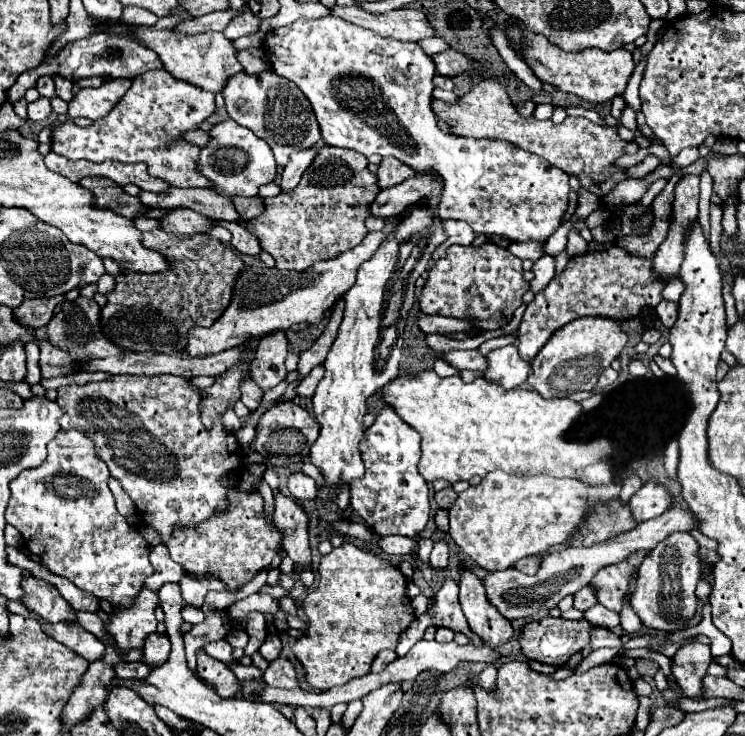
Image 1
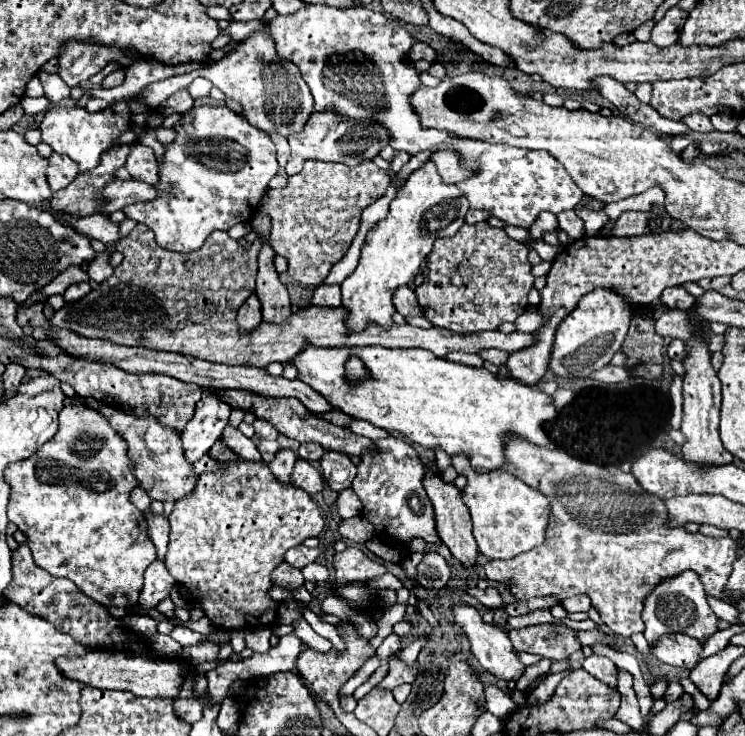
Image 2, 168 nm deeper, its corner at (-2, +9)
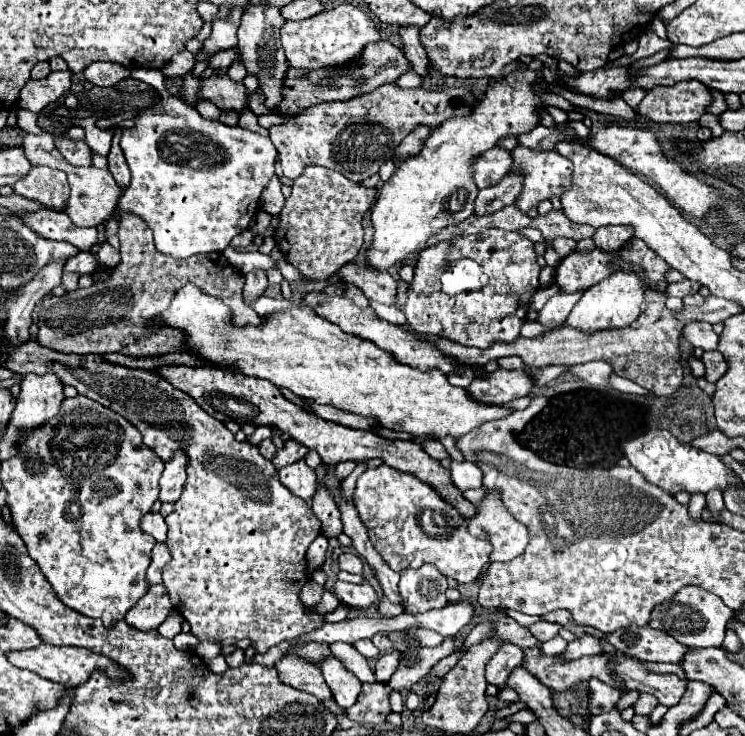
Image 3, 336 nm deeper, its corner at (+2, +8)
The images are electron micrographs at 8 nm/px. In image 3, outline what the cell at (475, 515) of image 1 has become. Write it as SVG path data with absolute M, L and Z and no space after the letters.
M486 492L484 502L478 506L478 514L468 522L470 534L476 538L488 538L492 544L490 562L510 562L524 552L530 534L504 508L500 494Z

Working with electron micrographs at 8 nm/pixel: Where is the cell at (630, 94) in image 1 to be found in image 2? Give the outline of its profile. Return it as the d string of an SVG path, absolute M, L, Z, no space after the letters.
M672 7L666 11L666 15L656 23L656 27L652 29L652 43L654 45L666 45L666 39L670 39L670 43L676 43L682 27L684 27L684 21L686 21L686 13Z

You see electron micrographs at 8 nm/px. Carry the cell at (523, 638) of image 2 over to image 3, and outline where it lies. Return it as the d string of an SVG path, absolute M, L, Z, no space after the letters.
M504 642L502 648L486 664L486 682L496 688L504 688L510 670L514 670L520 664L522 664L522 650L510 642Z

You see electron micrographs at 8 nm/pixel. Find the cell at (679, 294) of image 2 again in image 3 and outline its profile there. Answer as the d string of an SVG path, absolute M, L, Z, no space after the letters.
M684 278L682 282L676 282L676 284L668 284L668 290L666 294L668 296L678 296L678 298L684 298L684 296L690 296L690 294L696 294L700 290L700 282L694 282L694 280L688 280Z

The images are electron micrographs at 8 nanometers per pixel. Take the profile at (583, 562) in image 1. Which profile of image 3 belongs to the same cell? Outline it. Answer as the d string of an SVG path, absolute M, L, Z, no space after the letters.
M710 490L710 494L706 494L706 506L710 508L712 514L720 512L724 508L724 500L722 500L722 490Z

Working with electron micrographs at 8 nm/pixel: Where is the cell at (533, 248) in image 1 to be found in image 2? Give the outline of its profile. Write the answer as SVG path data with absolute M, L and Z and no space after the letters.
M540 213L540 217L536 219L536 223L528 229L530 231L530 241L526 245L530 245L532 241L538 241L542 239L544 233L548 231L556 231L558 229L558 219L554 213Z

